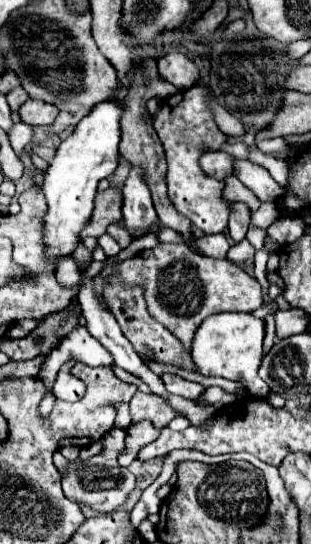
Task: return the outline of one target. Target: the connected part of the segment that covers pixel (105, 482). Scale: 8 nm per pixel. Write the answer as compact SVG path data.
M112 428L108 432L108 436L102 438L102 442L104 442L102 454L92 456L88 460L78 458L74 462L68 462L66 474L62 476L62 490L68 498L72 498L74 502L80 502L80 504L88 504L102 514L114 512L118 506L122 506L126 502L128 494L134 490L136 480L134 480L134 474L130 474L126 468L122 468L116 460L124 448L124 436L126 436L124 430Z

